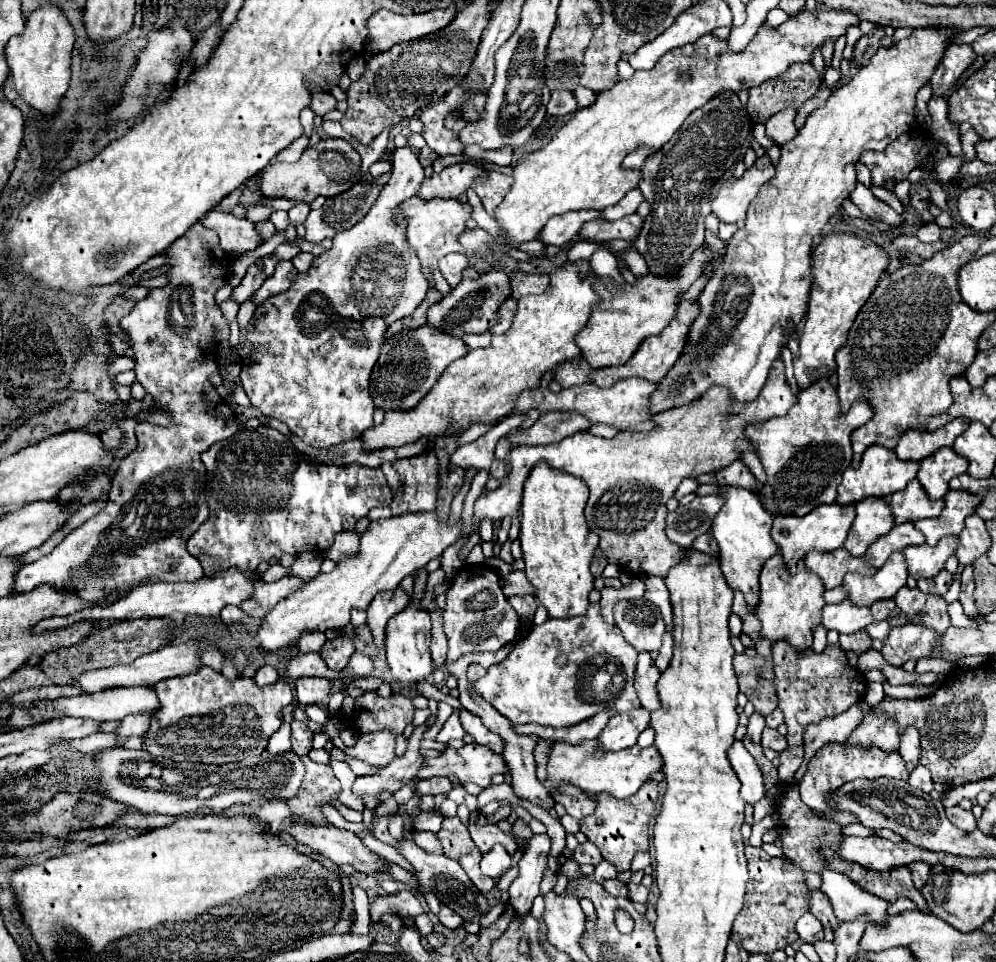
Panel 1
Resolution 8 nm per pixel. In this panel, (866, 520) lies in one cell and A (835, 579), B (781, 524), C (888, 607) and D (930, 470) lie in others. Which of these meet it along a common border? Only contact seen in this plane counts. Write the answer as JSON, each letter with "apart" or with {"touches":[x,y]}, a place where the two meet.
{"A":{"touches":[851,554]},"B":{"touches":[851,525]},"C":"apart","D":"apart"}

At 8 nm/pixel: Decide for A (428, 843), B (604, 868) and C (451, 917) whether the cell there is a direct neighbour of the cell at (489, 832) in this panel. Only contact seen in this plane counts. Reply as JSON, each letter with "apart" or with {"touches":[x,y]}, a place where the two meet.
{"A":"apart","B":"apart","C":"apart"}

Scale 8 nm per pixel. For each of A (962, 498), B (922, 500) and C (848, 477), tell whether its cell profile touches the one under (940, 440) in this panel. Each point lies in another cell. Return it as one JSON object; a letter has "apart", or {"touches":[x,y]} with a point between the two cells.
{"A":"apart","B":"apart","C":{"touches":[902,459]}}

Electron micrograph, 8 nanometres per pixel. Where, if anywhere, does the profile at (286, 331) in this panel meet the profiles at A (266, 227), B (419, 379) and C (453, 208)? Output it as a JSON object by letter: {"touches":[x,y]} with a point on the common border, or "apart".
{"A":"apart","B":{"touches":[370,375]},"C":{"touches":[405,228]}}

